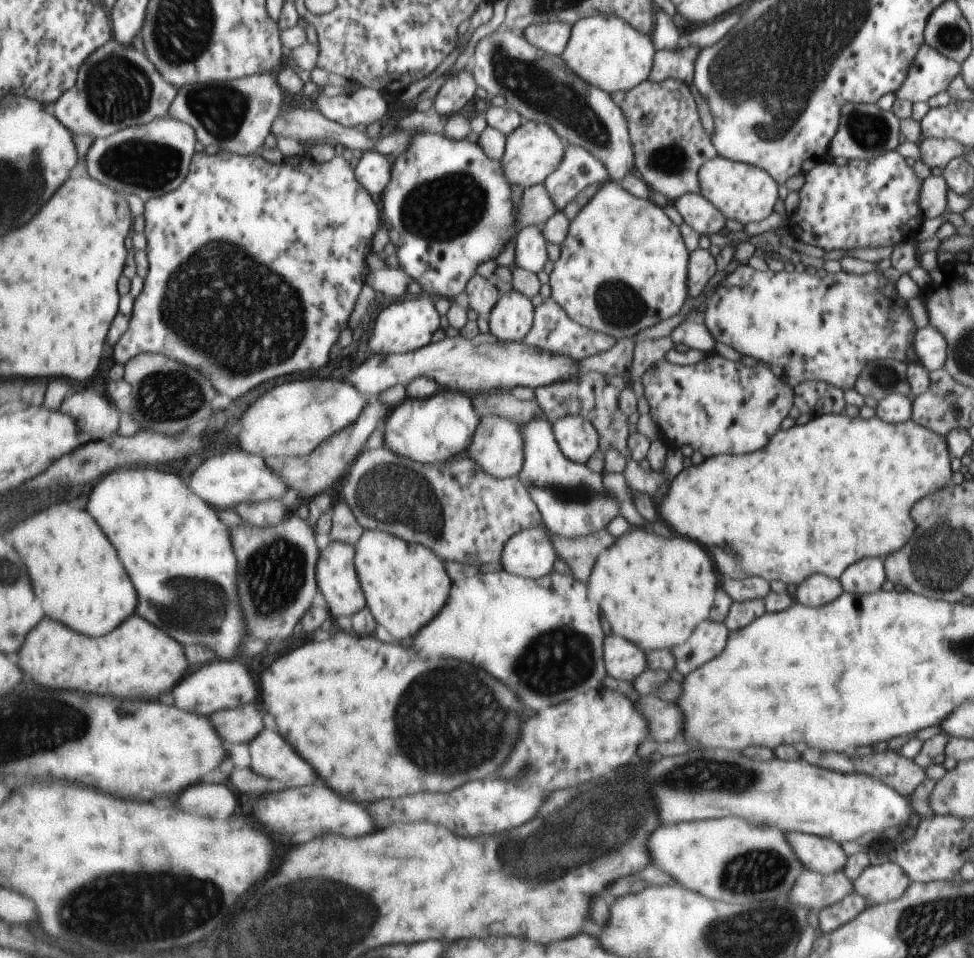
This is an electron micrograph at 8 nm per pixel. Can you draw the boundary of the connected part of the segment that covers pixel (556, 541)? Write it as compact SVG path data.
M542 525L541 528L547 532L547 538L554 546L557 559L565 563L571 576L579 578L581 582L587 582L589 574L586 574L586 568L589 570L593 566L597 554L615 542L606 528L599 532L591 532L591 534L587 534L587 537L577 536L575 538L563 538L563 536L551 534L545 525Z

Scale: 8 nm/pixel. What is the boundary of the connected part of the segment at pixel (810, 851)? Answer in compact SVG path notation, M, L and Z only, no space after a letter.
M787 831L785 840L803 871L827 875L842 871L845 866L845 852L838 842L797 831Z

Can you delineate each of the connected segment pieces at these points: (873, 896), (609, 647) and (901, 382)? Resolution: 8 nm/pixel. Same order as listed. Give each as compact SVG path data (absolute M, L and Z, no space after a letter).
M886 862L865 867L851 884L853 893L861 896L867 904L878 905L897 900L911 882L902 867Z
M612 633L606 638L602 659L606 674L623 682L633 682L647 669L646 655L642 649Z
M878 359L871 360L866 366L863 366L863 370L859 372L859 377L855 380L853 390L855 390L863 398L873 398L873 400L881 400L885 398L887 394L902 394L909 397L909 384L907 384L907 378L905 378L905 366L904 362L897 362L894 359Z

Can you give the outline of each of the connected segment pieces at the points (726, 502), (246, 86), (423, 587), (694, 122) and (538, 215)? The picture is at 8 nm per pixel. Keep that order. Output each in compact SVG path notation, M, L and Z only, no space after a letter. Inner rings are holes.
M825 413L816 417L811 417L801 425L794 425L786 430L778 430L771 442L767 442L763 450L751 452L751 454L741 454L741 456L710 456L703 459L697 466L690 465L683 468L669 485L665 496L661 497L657 512L663 522L671 526L677 534L685 534L687 538L695 538L695 542L703 542L711 554L715 554L715 570L719 574L729 579L739 580L749 576L761 576L765 580L781 580L784 584L799 585L815 572L821 572L827 578L838 579L842 573L849 568L851 562L863 558L863 556L887 556L895 550L899 550L912 537L913 522L909 518L909 508L913 502L917 502L921 496L925 496L931 490L939 490L945 486L951 478L949 470L949 456L943 438L939 438L934 431L927 430L926 427L919 426L911 419L899 424L885 424L877 416L869 419L860 417L847 417L844 413Z
M254 74L225 82L183 86L173 101L170 116L194 126L198 141L205 147L217 146L219 151L256 155L271 134L273 122L286 107L283 90L271 74Z
M362 530L355 546L359 546L359 558L355 558L355 562L359 562L358 583L365 598L367 598L367 608L373 614L377 626L385 628L387 634L395 642L409 640L411 636L415 636L419 632L421 624L427 624L431 618L435 618L437 612L447 602L451 582L445 574L445 568L443 568L441 560L421 544L408 543L401 538L379 530Z
M672 78L659 82L645 80L610 97L626 117L635 168L643 182L663 194L669 203L685 193L699 194L699 168L703 162L715 158L715 150L699 124L695 100L691 98L687 83Z
M542 184L523 188L521 198L515 202L515 235L529 224L541 228L557 211Z

